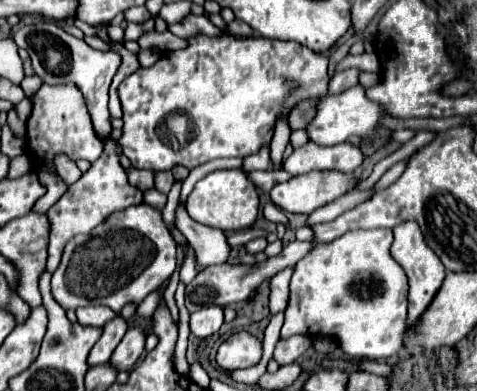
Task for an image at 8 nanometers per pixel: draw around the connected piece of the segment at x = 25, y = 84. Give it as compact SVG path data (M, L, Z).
M32 75L32 77L24 77L24 81L20 83L22 85L22 91L24 91L24 95L30 99L40 87L42 87L42 81L36 77L36 75Z

